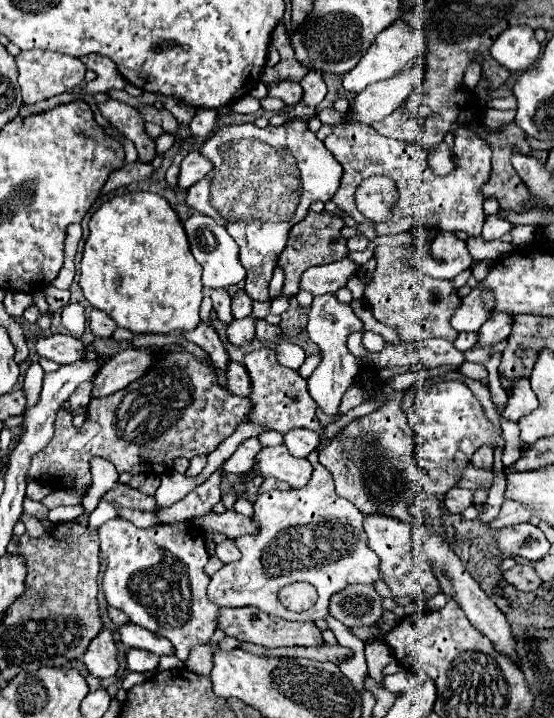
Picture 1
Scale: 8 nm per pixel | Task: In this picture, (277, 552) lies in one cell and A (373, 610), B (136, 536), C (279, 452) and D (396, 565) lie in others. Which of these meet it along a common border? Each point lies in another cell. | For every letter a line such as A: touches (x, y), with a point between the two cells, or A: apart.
A: touches (344, 588)
B: touches (207, 595)
C: touches (307, 481)
D: touches (371, 548)

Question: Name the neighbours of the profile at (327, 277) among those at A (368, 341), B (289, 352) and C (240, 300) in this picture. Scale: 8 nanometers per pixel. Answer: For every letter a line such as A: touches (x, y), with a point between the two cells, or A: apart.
A: apart
B: apart
C: apart

